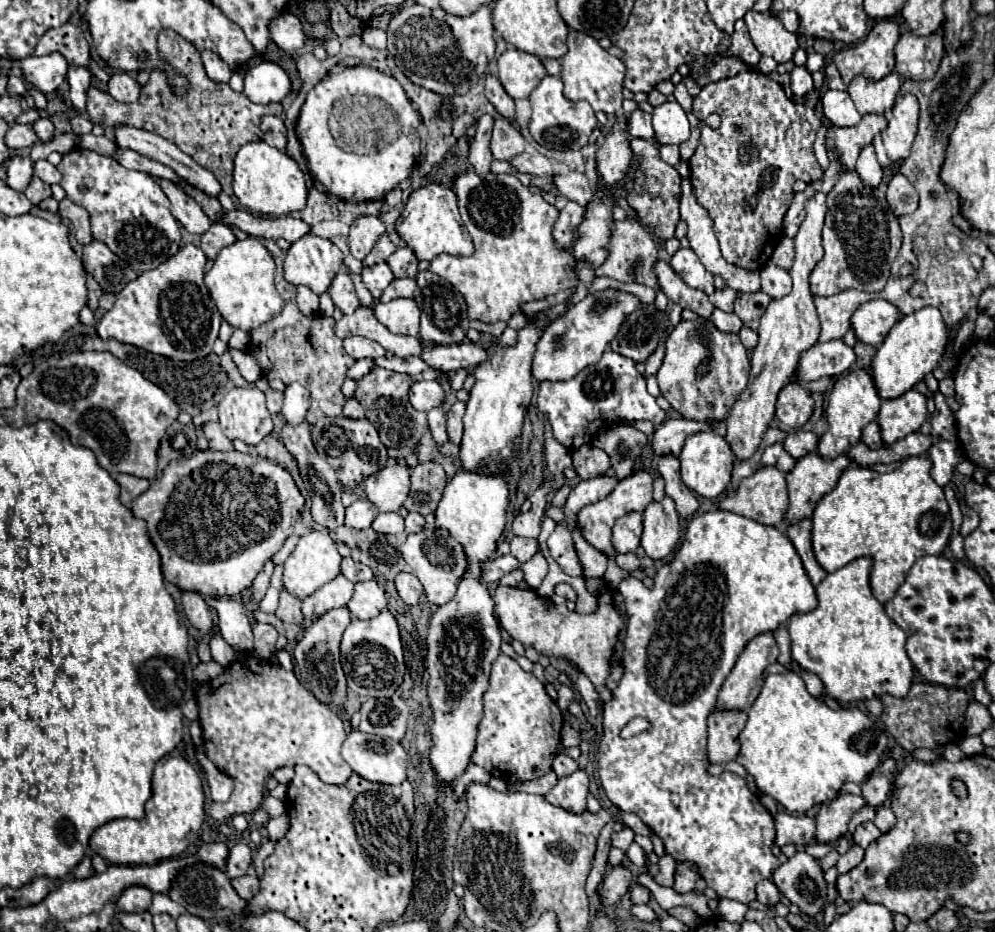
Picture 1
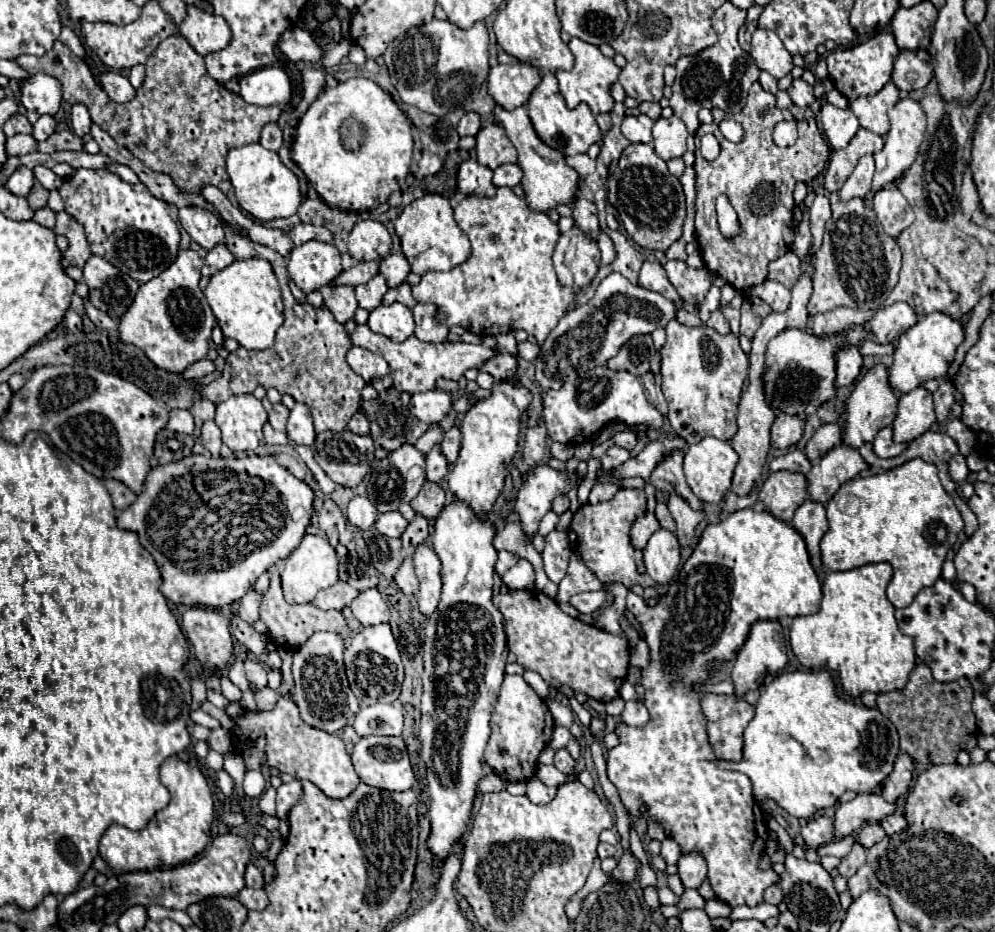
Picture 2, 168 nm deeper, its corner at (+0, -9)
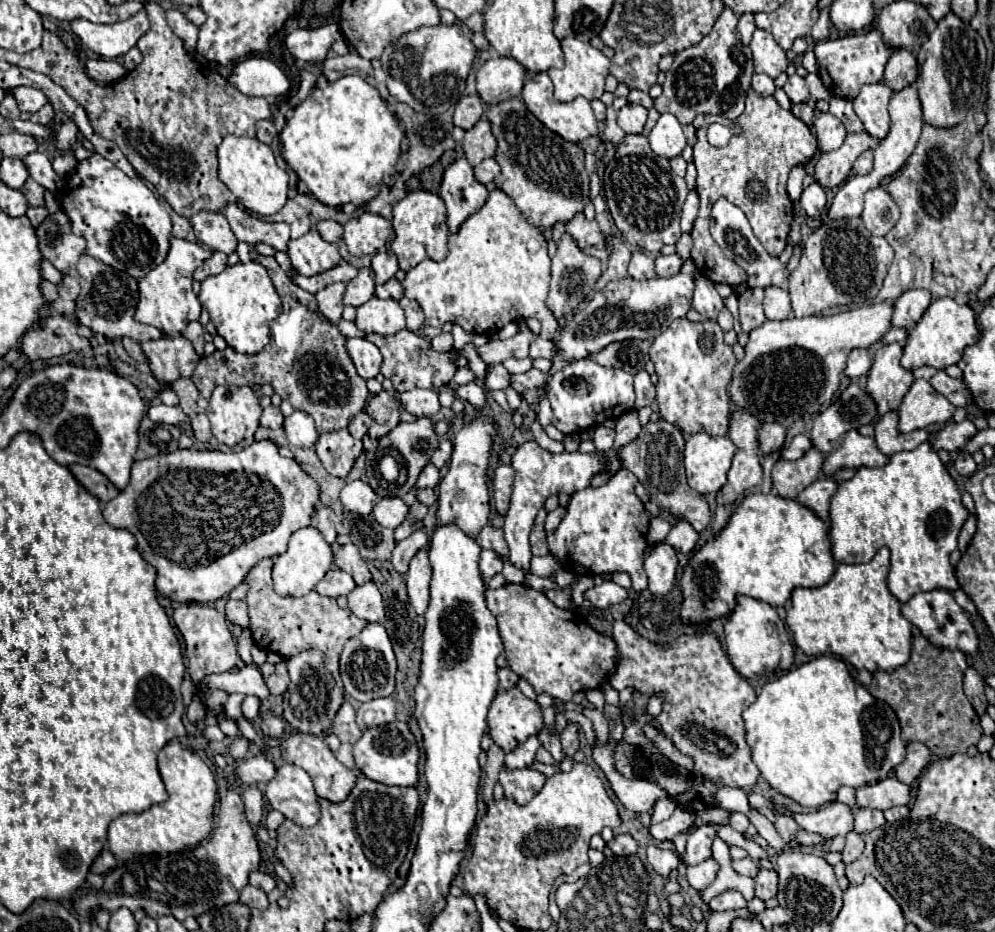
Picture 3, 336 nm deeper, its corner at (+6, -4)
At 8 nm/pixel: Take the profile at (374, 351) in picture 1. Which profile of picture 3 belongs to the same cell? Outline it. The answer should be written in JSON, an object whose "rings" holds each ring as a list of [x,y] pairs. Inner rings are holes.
{"rings":[[[361,337],[347,339],[347,351],[355,363],[357,373],[363,379],[371,379],[371,377],[379,375],[379,365],[381,365],[383,357],[373,343],[369,343],[367,339],[361,339]]]}

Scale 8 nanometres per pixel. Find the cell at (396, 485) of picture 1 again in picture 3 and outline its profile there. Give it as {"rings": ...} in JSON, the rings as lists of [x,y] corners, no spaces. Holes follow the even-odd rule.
{"rings":[[[419,417],[415,423],[399,423],[393,431],[379,439],[379,445],[387,445],[401,453],[407,467],[407,481],[399,487],[399,495],[405,495],[415,487],[419,469],[429,463],[431,451],[439,445],[439,437],[433,433],[431,421],[427,417]]]}

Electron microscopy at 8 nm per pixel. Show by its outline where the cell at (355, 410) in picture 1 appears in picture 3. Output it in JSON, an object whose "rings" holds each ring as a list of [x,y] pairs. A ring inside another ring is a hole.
{"rings":[[[361,411],[361,413],[357,413],[353,419],[351,419],[351,423],[349,423],[349,433],[355,437],[355,439],[361,439],[365,433],[367,433],[367,429],[369,429],[369,421],[371,421],[371,417],[365,413],[365,411]]]}

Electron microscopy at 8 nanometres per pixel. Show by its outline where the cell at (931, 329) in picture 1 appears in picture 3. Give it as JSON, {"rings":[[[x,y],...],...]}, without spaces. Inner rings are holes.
{"rings":[[[937,299],[929,305],[929,309],[923,313],[921,321],[909,331],[909,337],[903,347],[901,365],[907,371],[913,371],[923,365],[931,365],[935,369],[945,369],[949,365],[955,365],[963,349],[979,339],[979,329],[975,323],[975,313],[969,305],[959,305],[955,299]]]}

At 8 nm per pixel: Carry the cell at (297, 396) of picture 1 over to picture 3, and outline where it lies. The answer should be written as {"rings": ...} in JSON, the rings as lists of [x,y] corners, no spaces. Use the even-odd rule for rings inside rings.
{"rings":[[[293,411],[289,417],[285,417],[283,429],[287,433],[289,443],[295,447],[313,447],[319,437],[311,415],[307,415],[305,411]]]}

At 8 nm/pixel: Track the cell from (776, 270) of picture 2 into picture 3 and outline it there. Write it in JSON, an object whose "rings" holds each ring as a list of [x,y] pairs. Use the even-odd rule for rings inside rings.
{"rings":[[[719,197],[711,209],[711,235],[717,241],[717,245],[723,249],[723,253],[747,271],[749,287],[769,287],[769,285],[775,285],[781,289],[789,287],[787,265],[783,265],[779,257],[773,257],[765,251],[765,247],[751,233],[745,213],[739,207],[735,207],[731,201],[727,201],[725,197]]]}

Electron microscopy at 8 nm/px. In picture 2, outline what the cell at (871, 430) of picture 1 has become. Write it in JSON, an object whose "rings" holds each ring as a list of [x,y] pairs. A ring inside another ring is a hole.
{"rings":[[[887,426],[887,428],[881,428],[873,440],[873,450],[879,458],[895,458],[895,456],[901,456],[901,452],[905,452],[907,444],[897,444],[893,442],[893,430]]]}

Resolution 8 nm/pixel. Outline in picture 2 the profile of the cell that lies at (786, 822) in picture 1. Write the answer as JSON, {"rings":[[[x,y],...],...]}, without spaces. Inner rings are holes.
{"rings":[[[819,816],[801,828],[801,836],[805,840],[807,848],[819,848],[821,844],[827,844],[833,840],[833,818]]]}

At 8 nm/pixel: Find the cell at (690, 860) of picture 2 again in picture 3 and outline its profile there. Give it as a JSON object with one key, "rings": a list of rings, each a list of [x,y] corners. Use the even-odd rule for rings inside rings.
{"rings":[[[703,825],[695,833],[691,833],[687,839],[685,853],[683,853],[681,861],[687,867],[707,861],[711,857],[711,841],[715,835],[717,835],[717,825]]]}

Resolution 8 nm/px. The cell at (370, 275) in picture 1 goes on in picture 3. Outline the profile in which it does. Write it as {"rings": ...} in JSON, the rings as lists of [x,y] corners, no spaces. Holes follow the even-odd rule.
{"rings":[[[359,269],[359,275],[347,283],[347,291],[345,291],[345,305],[353,305],[359,307],[363,303],[367,303],[369,299],[373,299],[375,295],[375,275],[373,269]]]}

